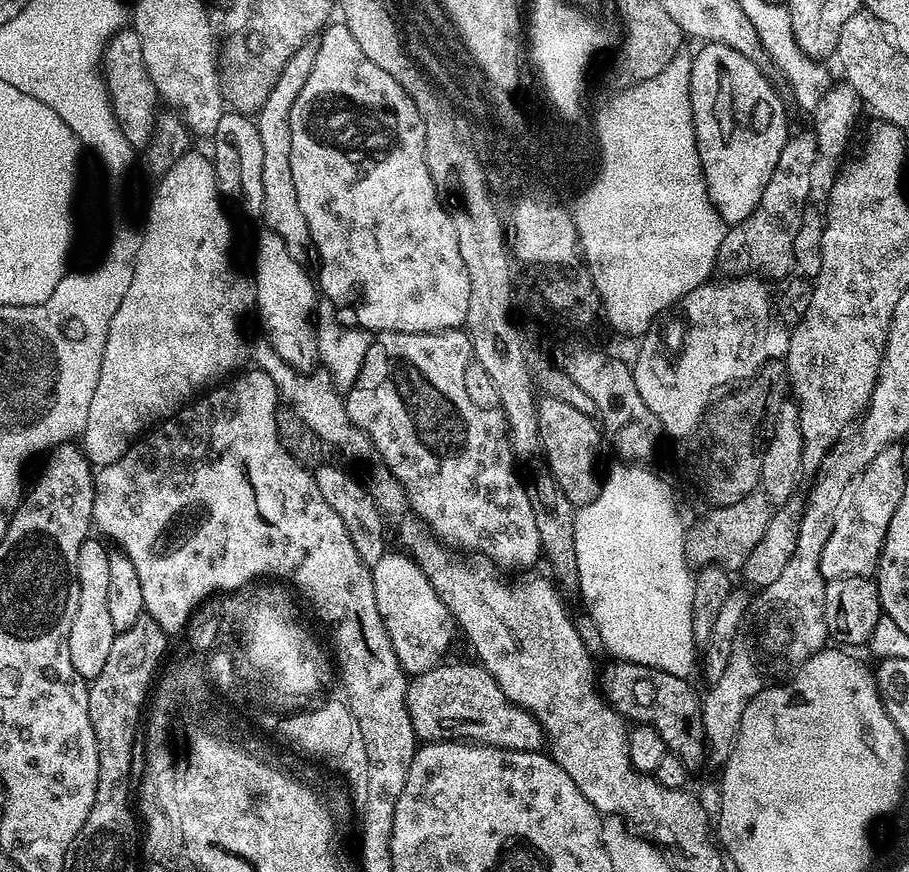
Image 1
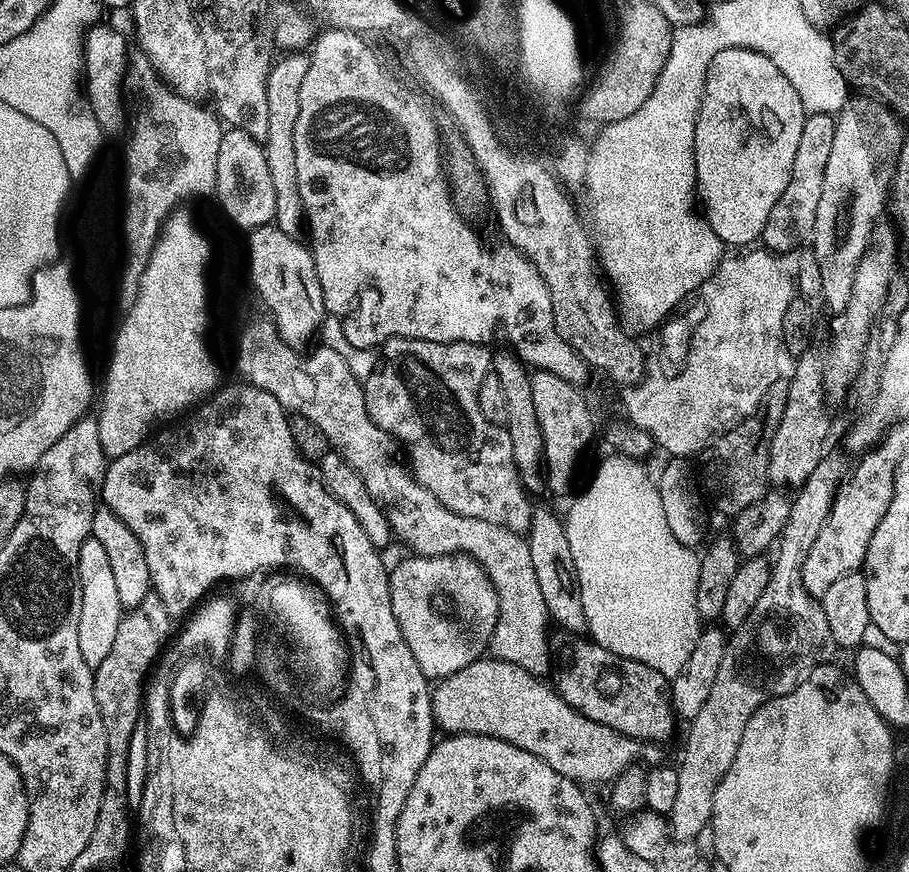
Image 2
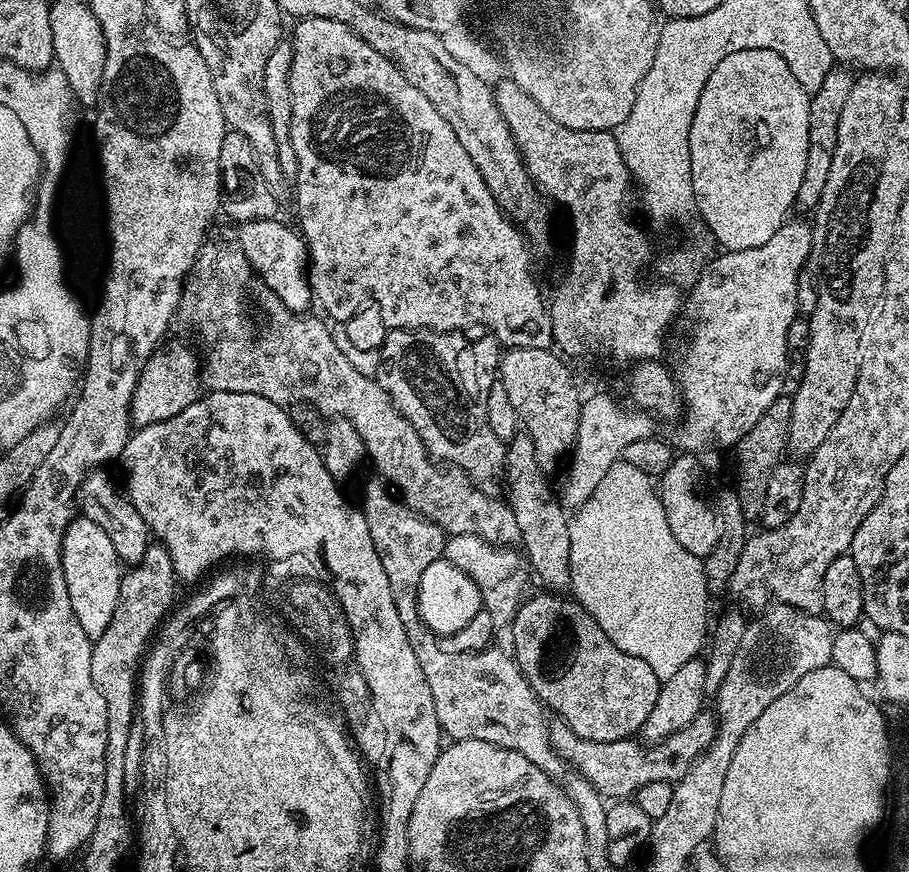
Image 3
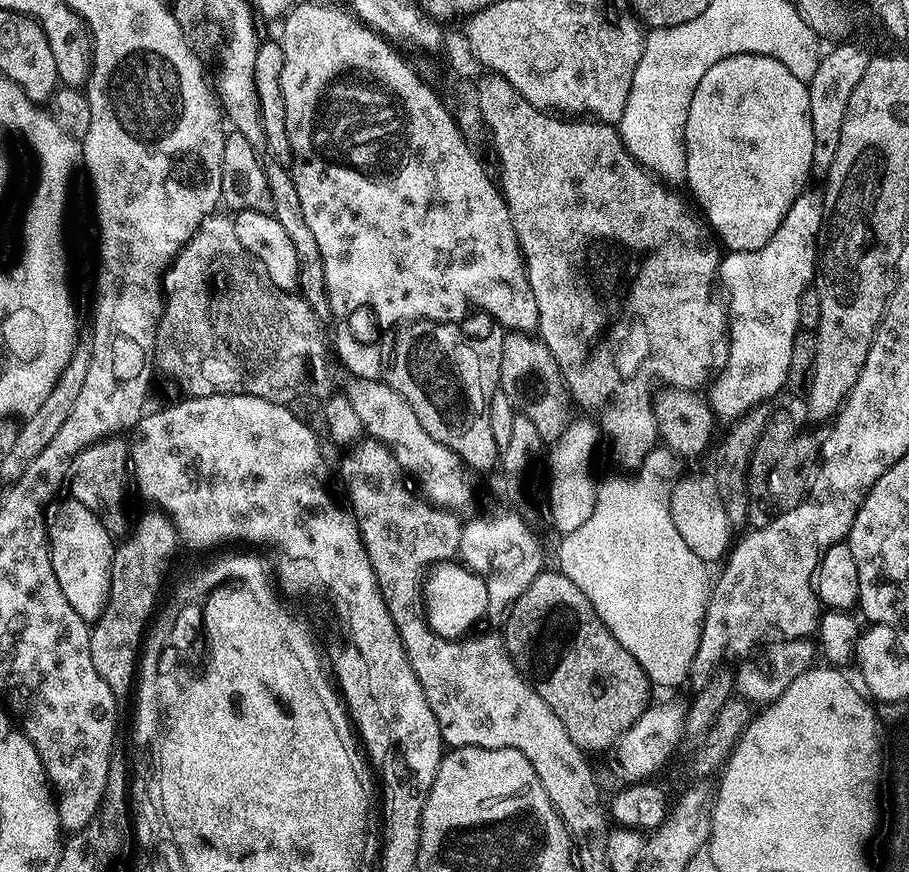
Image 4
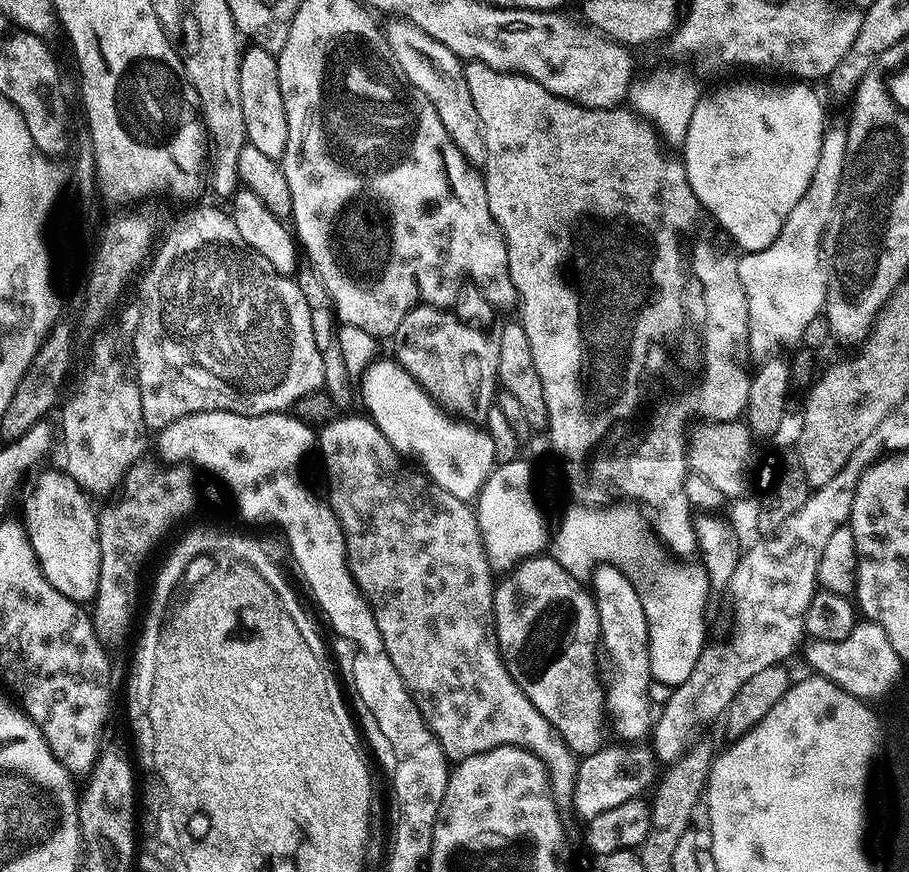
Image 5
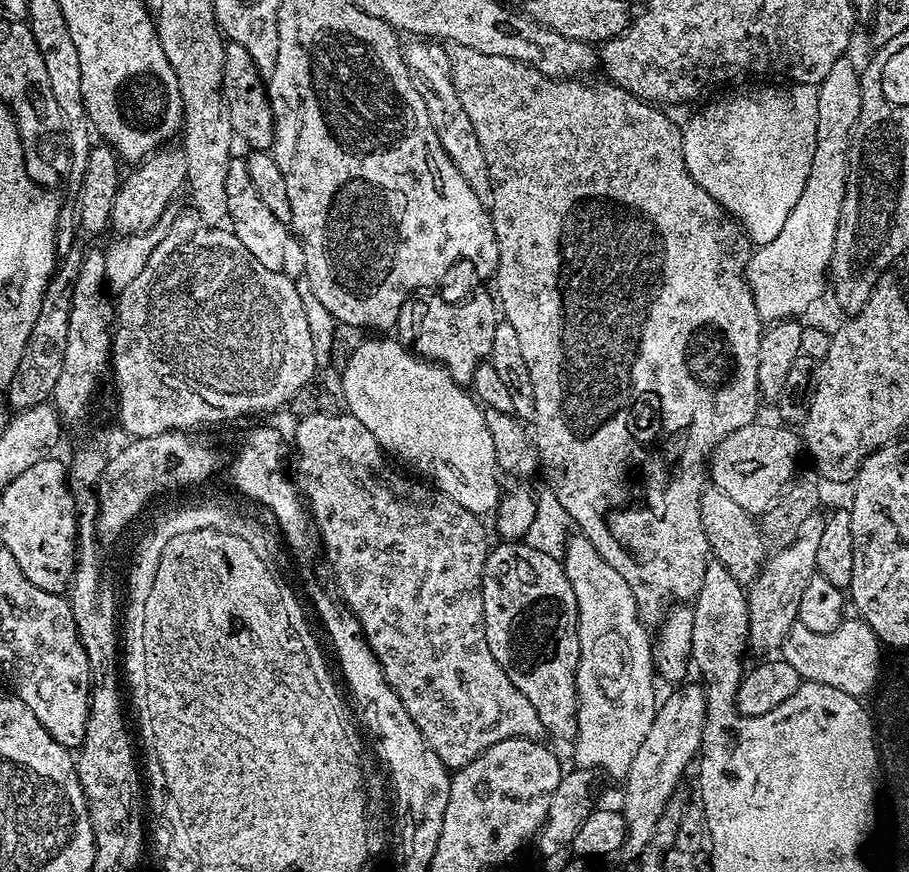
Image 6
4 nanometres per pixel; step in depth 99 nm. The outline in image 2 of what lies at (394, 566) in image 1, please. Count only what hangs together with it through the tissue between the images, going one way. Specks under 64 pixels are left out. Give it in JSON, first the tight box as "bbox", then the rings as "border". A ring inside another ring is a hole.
{"bbox":[389,553,497,680],"border":[[[464,553],[409,557],[389,571],[391,609],[394,610],[402,636],[424,676],[429,680],[443,679],[468,665],[476,656],[474,652],[462,652],[462,638],[457,626],[440,616],[434,606],[436,594],[441,591],[452,597],[466,618],[492,620],[497,614],[496,588],[484,568],[472,556]]]}

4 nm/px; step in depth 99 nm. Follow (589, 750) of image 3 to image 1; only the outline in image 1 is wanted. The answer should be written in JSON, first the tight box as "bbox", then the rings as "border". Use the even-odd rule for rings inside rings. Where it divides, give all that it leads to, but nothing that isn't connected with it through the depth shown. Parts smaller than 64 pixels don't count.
{"bbox":[406,662,545,752],"border":[[[479,662],[472,664],[439,663],[435,668],[411,677],[406,690],[406,706],[410,722],[416,731],[417,741],[435,742],[437,740],[458,740],[474,744],[489,744],[495,748],[518,750],[519,752],[539,752],[545,743],[540,723],[525,708],[510,702],[506,694],[494,682],[491,674]]]}

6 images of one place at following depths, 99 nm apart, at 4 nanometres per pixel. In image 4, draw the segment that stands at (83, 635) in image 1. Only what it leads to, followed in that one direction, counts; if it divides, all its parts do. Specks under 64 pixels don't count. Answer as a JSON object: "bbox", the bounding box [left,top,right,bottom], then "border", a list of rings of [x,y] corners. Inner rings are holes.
{"bbox":[44,498,113,620],"border":[[[60,498],[47,505],[44,525],[48,528],[48,549],[54,566],[54,578],[58,578],[62,594],[66,594],[66,602],[80,612],[83,620],[99,620],[104,609],[106,589],[110,586],[113,541],[106,538],[104,528],[96,517],[71,498]]]}

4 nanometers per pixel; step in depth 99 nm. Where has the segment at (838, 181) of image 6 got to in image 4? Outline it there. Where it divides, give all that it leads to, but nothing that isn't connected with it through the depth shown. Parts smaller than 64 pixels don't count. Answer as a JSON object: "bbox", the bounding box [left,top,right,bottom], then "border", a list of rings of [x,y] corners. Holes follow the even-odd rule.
{"bbox":[714,190,824,418],"border":[[[805,190],[800,193],[799,198],[792,203],[790,210],[786,214],[786,218],[778,226],[778,230],[770,238],[770,242],[761,249],[754,250],[753,252],[734,252],[729,251],[727,255],[720,261],[720,275],[719,279],[728,287],[727,299],[730,301],[730,345],[728,347],[728,362],[725,365],[723,372],[715,379],[716,384],[716,404],[714,400],[714,412],[717,417],[735,418],[741,416],[743,412],[748,412],[751,408],[758,404],[771,401],[771,396],[776,396],[788,383],[788,371],[790,370],[790,350],[794,346],[794,338],[796,333],[801,331],[799,322],[799,302],[805,299],[808,291],[808,283],[813,283],[814,277],[818,272],[818,241],[822,236],[822,229],[824,226],[824,197],[819,191],[811,192]]]}

